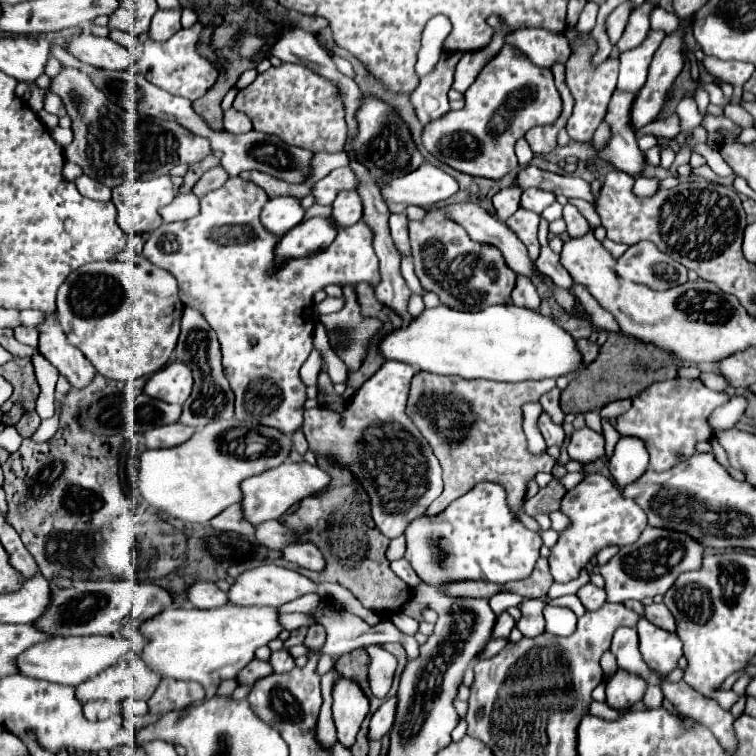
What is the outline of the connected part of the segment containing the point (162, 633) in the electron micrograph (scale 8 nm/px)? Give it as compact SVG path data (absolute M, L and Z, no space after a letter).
M223 605L217 609L167 609L157 617L145 621L139 631L149 637L149 645L143 649L141 657L155 673L159 673L163 679L173 677L173 679L197 681L205 687L207 697L213 697L213 691L217 691L217 685L223 679L233 679L255 657L255 651L259 647L279 637L283 625L279 623L279 613L273 607Z

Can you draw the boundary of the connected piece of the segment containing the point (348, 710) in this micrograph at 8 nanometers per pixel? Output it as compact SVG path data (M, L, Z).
M339 679L333 687L333 719L337 727L339 743L347 749L353 747L365 715L369 713L369 701L355 681Z

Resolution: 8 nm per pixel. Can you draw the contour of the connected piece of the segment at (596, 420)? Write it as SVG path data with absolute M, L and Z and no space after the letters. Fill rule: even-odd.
M600 409L584 414L586 425L598 433L603 433L601 425Z

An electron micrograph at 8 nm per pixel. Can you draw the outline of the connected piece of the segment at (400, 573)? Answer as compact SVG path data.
M405 559L391 561L391 569L393 569L393 573L395 573L397 577L401 577L401 581L405 581L405 585L409 585L411 589L421 583L421 579L417 577L417 573L415 573L413 567L409 565L409 561L405 561Z

